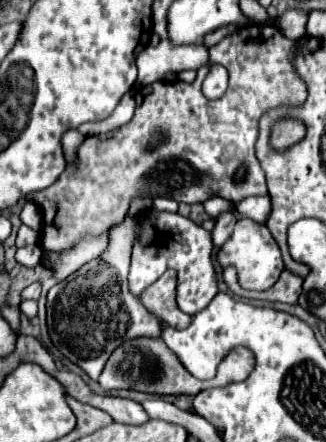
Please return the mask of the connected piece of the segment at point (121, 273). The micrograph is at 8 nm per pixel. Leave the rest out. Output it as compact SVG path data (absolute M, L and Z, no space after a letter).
M128 217L110 231L108 249L100 259L94 259L68 279L56 283L48 293L46 309L52 343L94 381L100 377L110 353L120 343L134 337L160 335L160 323L156 315L152 315L128 289L130 253L136 235L140 235L140 225L134 217Z

